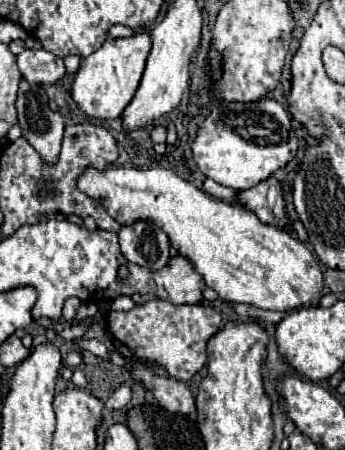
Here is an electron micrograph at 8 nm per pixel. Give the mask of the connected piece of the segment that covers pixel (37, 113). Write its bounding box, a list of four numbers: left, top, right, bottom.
[16,79,64,165]

